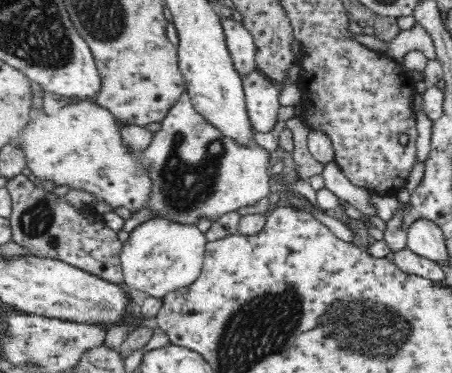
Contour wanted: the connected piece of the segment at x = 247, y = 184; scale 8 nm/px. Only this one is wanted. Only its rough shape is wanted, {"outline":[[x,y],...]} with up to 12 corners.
{"outline":[[187,89],[138,157],[152,217],[197,225],[269,195],[270,153]]}

